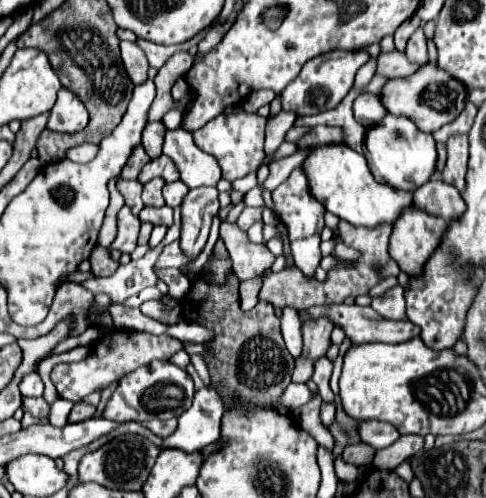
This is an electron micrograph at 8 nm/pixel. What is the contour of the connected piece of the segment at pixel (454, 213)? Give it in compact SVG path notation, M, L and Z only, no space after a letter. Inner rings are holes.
M432 179L426 185L422 185L414 193L414 205L434 217L446 219L448 223L456 221L458 217L462 217L462 211L466 211L460 193L440 179Z

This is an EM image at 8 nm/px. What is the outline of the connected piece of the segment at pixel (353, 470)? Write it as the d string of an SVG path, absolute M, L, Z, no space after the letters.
M338 457L338 459L334 461L334 465L336 465L336 475L338 475L340 481L356 481L358 467L354 467L354 465L346 465L346 463L342 461L342 457Z

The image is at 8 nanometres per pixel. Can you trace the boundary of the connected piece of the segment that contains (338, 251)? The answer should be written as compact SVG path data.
M333 237L332 240L335 243L335 249L333 251L333 256L342 259L342 260L356 260L360 256L360 253L355 249L346 246L342 242L336 241Z

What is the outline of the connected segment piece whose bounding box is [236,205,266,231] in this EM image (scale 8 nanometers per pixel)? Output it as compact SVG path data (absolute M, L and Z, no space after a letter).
M262 205L262 207L246 207L246 209L240 213L238 221L236 221L238 227L246 231L252 223L260 221L260 219L262 219L262 213L264 213L264 207L266 207L266 205Z

